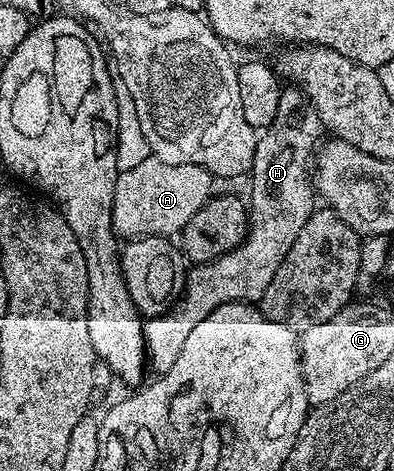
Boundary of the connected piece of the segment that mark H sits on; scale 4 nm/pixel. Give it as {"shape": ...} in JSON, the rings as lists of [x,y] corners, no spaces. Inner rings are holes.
{"shape":[[[296,87],[282,88],[279,95],[279,111],[275,111],[275,119],[266,127],[265,130],[258,136],[257,146],[255,147],[255,155],[253,156],[253,168],[251,170],[251,178],[253,182],[249,185],[249,197],[247,196],[247,216],[249,219],[249,233],[241,242],[236,245],[231,252],[219,255],[214,261],[202,261],[194,264],[192,268],[188,270],[185,278],[184,286],[177,298],[169,307],[169,312],[162,313],[159,317],[150,317],[144,322],[145,326],[145,352],[147,354],[148,364],[151,366],[154,374],[160,375],[166,373],[171,367],[171,363],[175,363],[175,359],[179,359],[179,351],[183,351],[183,343],[187,343],[187,335],[191,335],[198,323],[203,323],[203,319],[207,319],[207,315],[211,315],[211,311],[215,311],[219,307],[224,305],[232,305],[234,303],[257,303],[260,302],[263,291],[267,291],[267,283],[271,283],[272,277],[275,275],[275,271],[279,271],[279,263],[283,263],[283,259],[287,255],[287,251],[291,251],[291,243],[295,243],[295,239],[299,235],[299,231],[303,227],[303,223],[307,223],[307,219],[313,214],[315,208],[315,186],[311,180],[311,170],[315,165],[315,154],[322,144],[323,126],[319,115],[315,111],[315,107],[307,99],[307,95],[301,89]]]}

